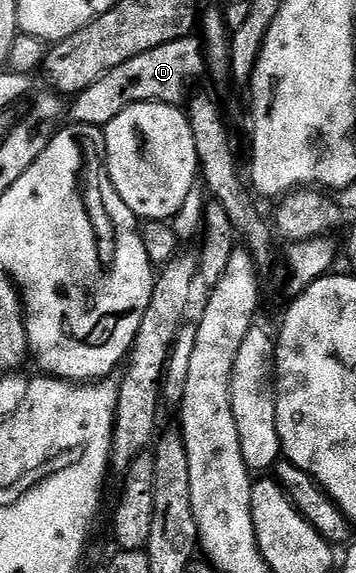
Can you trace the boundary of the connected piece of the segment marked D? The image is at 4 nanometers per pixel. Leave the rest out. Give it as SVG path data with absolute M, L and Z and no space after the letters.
M191 34L168 42L164 46L156 46L156 50L144 50L144 54L136 54L136 58L128 58L124 66L116 66L116 70L106 72L104 78L92 82L83 92L79 92L74 104L69 105L68 116L71 121L102 128L116 114L128 110L133 104L173 104L181 105L187 99L188 91L202 75L207 75L208 57L204 44L197 35Z

